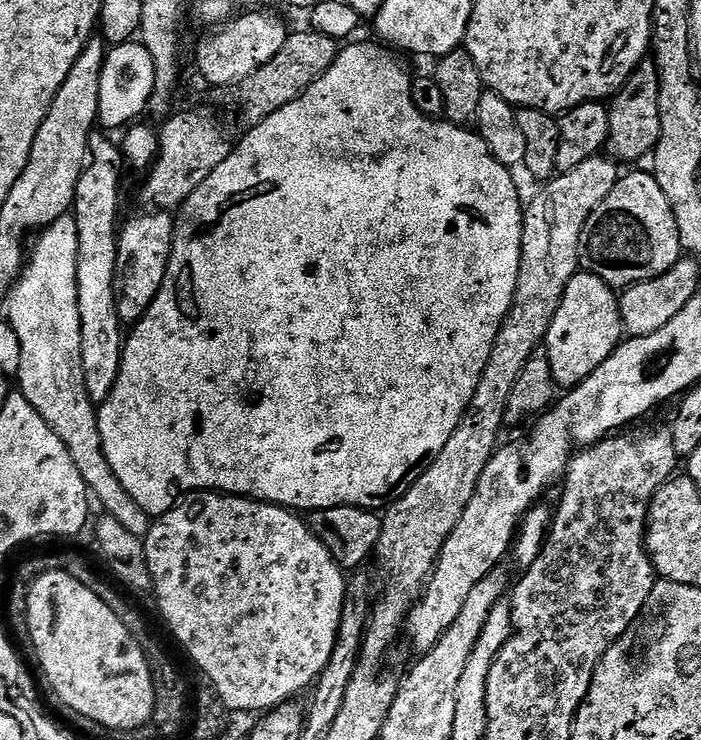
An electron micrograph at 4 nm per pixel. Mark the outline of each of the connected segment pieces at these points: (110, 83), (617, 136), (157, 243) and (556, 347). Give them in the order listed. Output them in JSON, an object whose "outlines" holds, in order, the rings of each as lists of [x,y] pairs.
{"outlines":[[[[133,42],[109,47],[102,66],[102,86],[98,94],[99,123],[105,129],[120,127],[123,129],[139,121],[143,117],[140,115],[149,111],[155,89],[154,58],[150,56],[150,50],[144,48],[143,43]]],[[[646,58],[630,74],[620,91],[611,97],[610,134],[607,147],[612,148],[611,155],[617,161],[640,160],[643,156],[651,157],[659,142],[662,130],[662,114],[660,113],[660,87],[658,86],[658,70],[655,59]]],[[[152,210],[149,216],[136,216],[128,225],[121,227],[118,232],[120,259],[127,262],[132,260],[132,269],[128,277],[123,277],[122,295],[118,300],[118,311],[121,321],[139,322],[144,319],[147,311],[164,284],[164,276],[168,272],[168,262],[172,254],[173,241],[176,238],[177,221],[172,220],[167,211]]],[[[581,270],[568,286],[568,294],[560,306],[560,312],[548,331],[546,351],[550,358],[550,370],[561,389],[571,390],[580,384],[625,339],[624,319],[620,316],[620,300],[614,289],[601,276]]]]}

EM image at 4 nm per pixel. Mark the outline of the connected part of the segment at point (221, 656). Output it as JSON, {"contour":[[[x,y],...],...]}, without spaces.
{"contour":[[[209,490],[189,495],[169,512],[155,517],[152,529],[143,537],[156,604],[169,630],[208,675],[215,695],[233,713],[263,714],[299,697],[299,692],[309,691],[320,679],[330,654],[334,654],[346,572],[299,518],[295,511],[276,504]]]}

